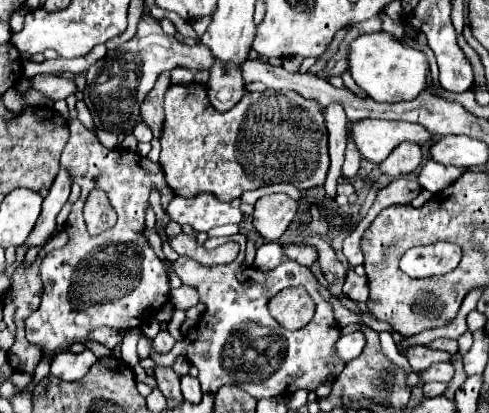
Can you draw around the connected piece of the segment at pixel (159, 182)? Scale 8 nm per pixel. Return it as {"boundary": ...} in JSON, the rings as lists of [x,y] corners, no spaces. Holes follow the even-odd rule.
{"boundary":[[[79,120],[69,124],[71,138],[61,154],[61,166],[69,168],[73,182],[81,186],[81,196],[73,204],[71,214],[65,222],[65,232],[69,234],[69,242],[59,248],[49,252],[41,266],[39,274],[43,280],[43,298],[41,306],[25,320],[25,334],[31,344],[43,346],[43,354],[51,352],[65,352],[75,340],[87,342],[87,334],[97,328],[97,326],[111,326],[117,330],[129,330],[141,326],[147,318],[153,318],[169,300],[169,282],[167,274],[163,270],[161,260],[149,246],[149,240],[143,236],[145,230],[145,206],[147,206],[147,196],[150,196],[151,190],[156,189],[161,194],[162,206],[167,207],[171,200],[176,196],[171,190],[166,180],[163,180],[163,170],[159,164],[151,162],[149,158],[143,158],[135,152],[123,150],[123,148],[105,148],[93,132],[89,132]],[[91,188],[101,188],[107,192],[111,206],[115,206],[117,212],[117,224],[101,232],[99,236],[91,236],[85,228],[83,222],[83,202]]]}

